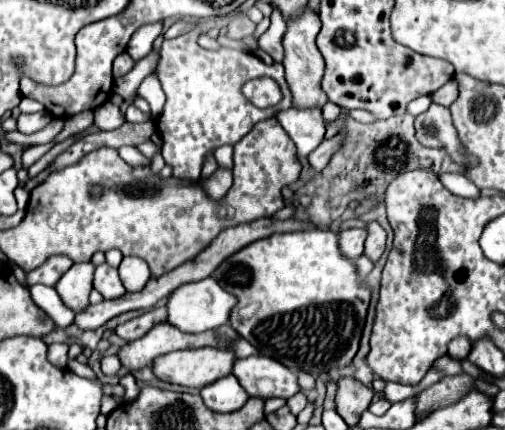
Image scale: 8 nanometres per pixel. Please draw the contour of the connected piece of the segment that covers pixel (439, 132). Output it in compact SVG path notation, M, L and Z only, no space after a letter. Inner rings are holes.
M432 103L426 113L416 117L414 125L416 125L416 139L420 141L420 145L448 151L452 161L456 161L462 167L466 167L468 163L476 163L476 159L468 157L462 149L462 143L452 125L450 109Z

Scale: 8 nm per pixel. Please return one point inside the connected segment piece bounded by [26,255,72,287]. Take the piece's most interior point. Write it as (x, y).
(52, 269)

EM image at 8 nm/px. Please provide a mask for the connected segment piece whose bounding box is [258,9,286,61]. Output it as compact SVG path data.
M274 9L272 11L272 17L270 17L270 27L268 31L260 37L258 45L260 49L264 49L266 53L270 53L274 59L282 61L284 59L284 47L282 47L282 37L284 37L284 31L286 31L286 21L282 19L280 11Z

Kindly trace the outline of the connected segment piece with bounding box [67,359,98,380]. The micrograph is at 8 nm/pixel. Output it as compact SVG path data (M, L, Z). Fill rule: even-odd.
M74 359L68 361L67 367L70 371L72 371L80 377L98 380L96 374L87 364L82 364Z

